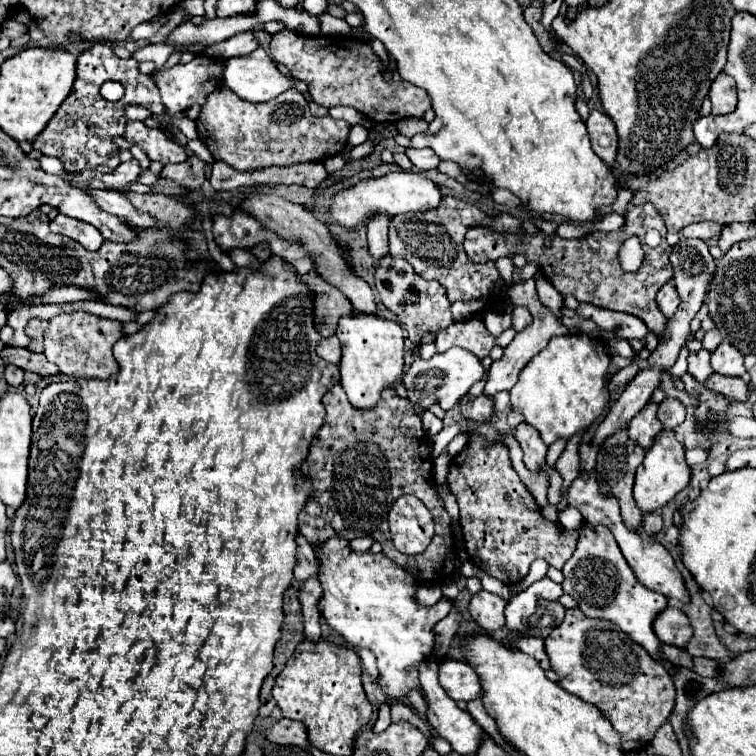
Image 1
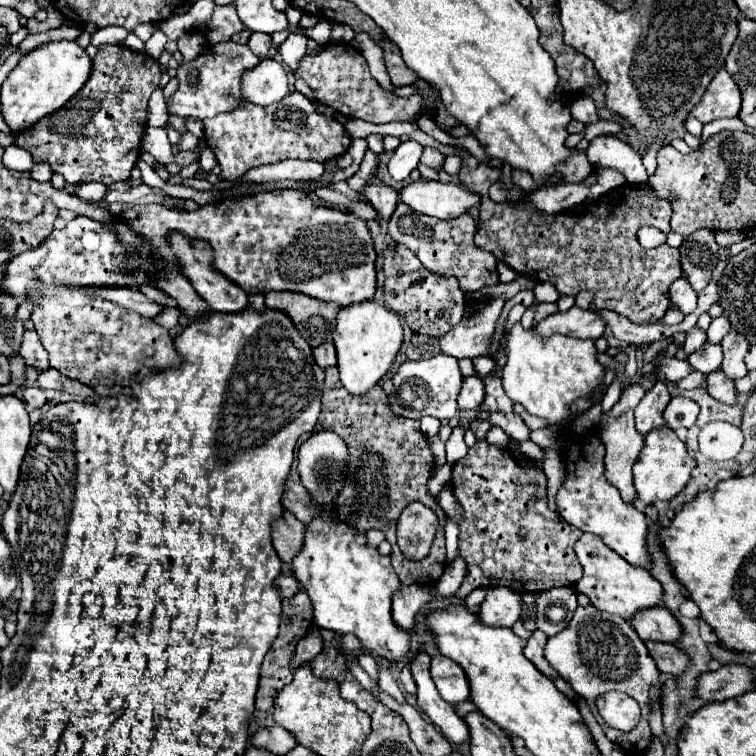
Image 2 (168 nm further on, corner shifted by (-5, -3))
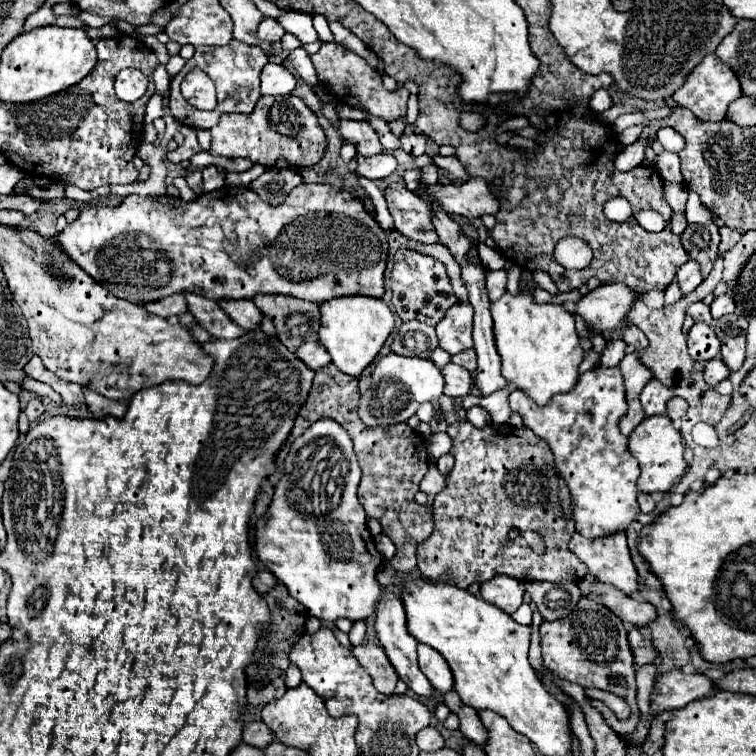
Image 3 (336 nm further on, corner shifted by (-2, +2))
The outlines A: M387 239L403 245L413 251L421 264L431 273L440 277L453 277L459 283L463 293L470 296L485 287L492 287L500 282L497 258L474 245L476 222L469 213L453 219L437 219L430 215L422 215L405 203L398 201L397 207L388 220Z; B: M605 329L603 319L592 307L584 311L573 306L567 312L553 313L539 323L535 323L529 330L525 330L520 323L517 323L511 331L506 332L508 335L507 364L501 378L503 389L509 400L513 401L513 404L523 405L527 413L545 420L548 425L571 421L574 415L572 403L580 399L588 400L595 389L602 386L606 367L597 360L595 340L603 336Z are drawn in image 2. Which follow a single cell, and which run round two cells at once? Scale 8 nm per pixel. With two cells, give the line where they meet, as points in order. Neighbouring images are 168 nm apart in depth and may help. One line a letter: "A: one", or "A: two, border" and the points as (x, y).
A: one
B: two, border (531, 330), (541, 338), (557, 333), (594, 340)

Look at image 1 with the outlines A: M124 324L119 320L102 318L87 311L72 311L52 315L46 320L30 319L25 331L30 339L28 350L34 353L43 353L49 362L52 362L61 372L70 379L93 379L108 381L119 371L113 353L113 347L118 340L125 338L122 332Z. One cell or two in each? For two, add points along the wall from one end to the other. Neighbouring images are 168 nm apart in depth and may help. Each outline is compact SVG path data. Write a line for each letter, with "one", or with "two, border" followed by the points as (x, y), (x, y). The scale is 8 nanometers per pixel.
A: two, border (47, 321), (47, 326), (42, 332), (43, 352)

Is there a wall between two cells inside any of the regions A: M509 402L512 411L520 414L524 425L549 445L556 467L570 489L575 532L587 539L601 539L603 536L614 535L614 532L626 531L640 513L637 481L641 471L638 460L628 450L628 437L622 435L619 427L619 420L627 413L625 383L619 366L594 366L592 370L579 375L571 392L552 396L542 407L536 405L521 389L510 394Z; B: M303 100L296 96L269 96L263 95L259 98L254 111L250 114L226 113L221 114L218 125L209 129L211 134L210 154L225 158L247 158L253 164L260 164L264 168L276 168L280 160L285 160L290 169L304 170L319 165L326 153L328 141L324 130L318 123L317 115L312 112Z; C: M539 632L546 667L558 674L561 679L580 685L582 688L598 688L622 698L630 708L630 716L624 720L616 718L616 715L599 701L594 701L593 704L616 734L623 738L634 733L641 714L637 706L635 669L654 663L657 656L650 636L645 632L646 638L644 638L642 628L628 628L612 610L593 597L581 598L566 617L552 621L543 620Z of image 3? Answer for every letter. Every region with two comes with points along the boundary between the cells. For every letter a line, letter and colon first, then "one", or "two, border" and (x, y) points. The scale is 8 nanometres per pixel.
A: one
B: one
C: two, border (628, 628), (629, 650), (632, 653), (633, 663), (636, 666)

